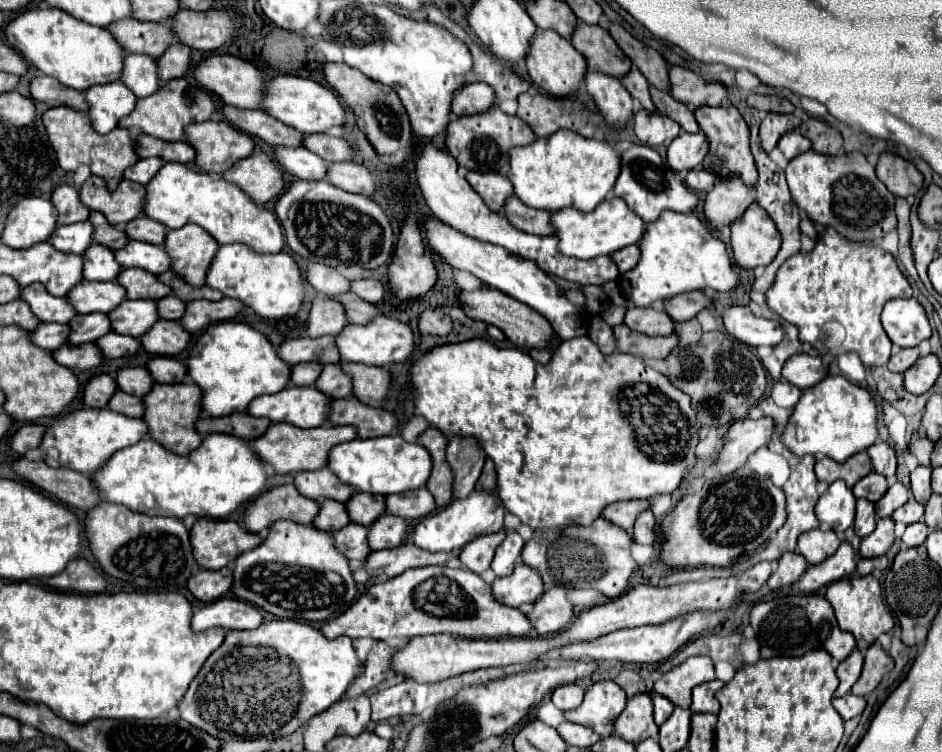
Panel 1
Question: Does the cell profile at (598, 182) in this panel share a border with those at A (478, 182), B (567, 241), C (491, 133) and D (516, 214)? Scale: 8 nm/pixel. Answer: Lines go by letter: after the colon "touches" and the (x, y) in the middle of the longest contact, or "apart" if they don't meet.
A: touches (511, 184)
B: touches (581, 209)
C: touches (514, 148)
D: touches (530, 205)

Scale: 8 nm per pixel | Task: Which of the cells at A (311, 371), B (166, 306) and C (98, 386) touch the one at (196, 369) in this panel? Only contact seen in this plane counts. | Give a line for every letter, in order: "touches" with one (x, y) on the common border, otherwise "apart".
A: touches (290, 375)
B: apart
C: apart

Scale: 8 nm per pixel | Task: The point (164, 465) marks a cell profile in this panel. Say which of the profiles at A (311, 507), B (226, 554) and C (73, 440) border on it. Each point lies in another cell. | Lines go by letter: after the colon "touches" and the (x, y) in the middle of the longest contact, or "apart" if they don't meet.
A: touches (257, 499)
B: touches (212, 518)
C: touches (116, 452)

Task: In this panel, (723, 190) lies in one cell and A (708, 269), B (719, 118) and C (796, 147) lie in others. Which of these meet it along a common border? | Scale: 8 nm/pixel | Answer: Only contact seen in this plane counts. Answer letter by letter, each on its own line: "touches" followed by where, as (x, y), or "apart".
A: touches (711, 228)
B: touches (738, 177)
C: apart

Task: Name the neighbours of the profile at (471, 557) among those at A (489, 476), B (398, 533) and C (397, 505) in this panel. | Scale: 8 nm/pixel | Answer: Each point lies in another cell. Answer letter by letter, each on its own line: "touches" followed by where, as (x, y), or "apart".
A: apart
B: apart
C: apart

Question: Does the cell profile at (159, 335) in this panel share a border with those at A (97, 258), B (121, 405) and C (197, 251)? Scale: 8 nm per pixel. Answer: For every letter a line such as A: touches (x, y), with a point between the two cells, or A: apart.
A: apart
B: apart
C: apart

